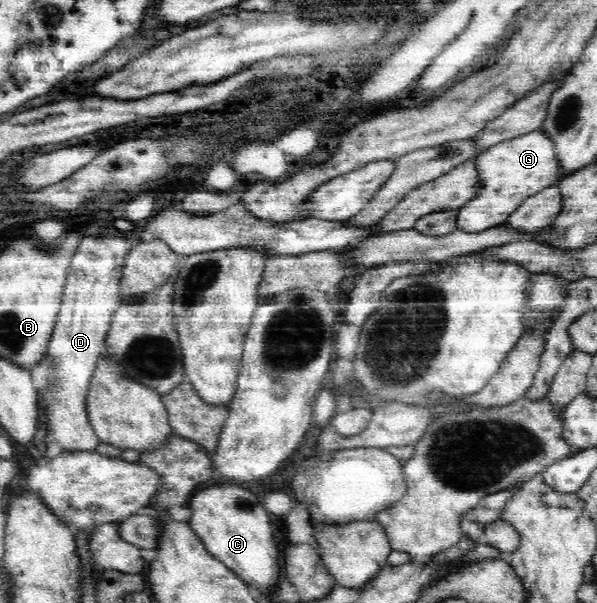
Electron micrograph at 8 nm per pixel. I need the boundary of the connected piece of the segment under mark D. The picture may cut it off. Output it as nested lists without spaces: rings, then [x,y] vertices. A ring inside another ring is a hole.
[[[87,235],[82,239],[80,248],[72,258],[69,273],[66,277],[64,292],[61,296],[61,307],[53,328],[46,357],[41,363],[29,368],[34,387],[41,392],[46,405],[46,446],[57,443],[64,451],[95,450],[99,438],[96,436],[87,417],[86,398],[90,390],[91,375],[94,374],[95,360],[104,350],[106,332],[112,324],[114,313],[121,304],[120,281],[125,266],[125,258],[130,254],[136,240],[124,236],[102,236],[94,238]]]

